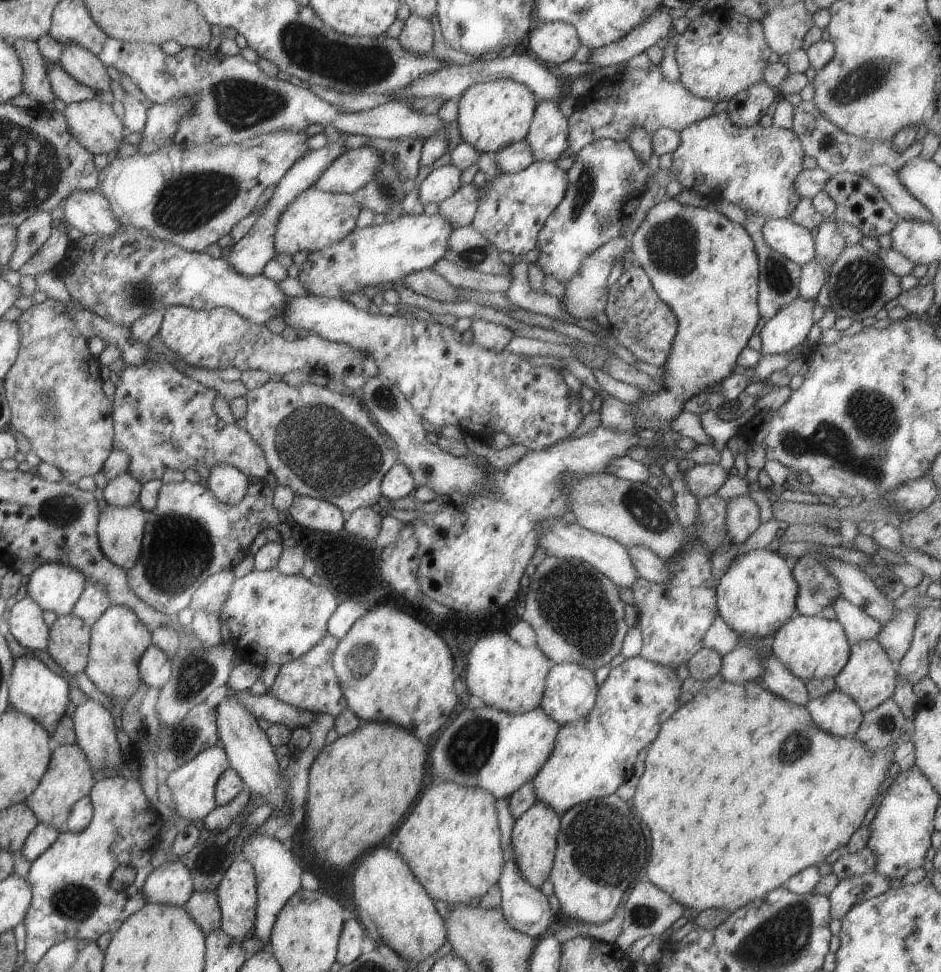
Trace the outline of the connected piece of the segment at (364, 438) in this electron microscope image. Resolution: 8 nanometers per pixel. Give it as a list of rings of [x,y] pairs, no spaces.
[[[272,379],[266,382],[263,386],[256,389],[250,389],[248,395],[245,397],[247,401],[247,412],[244,420],[246,420],[246,431],[250,437],[262,448],[265,458],[267,459],[270,471],[278,479],[278,484],[288,486],[294,495],[301,495],[304,497],[313,497],[314,499],[321,499],[331,504],[334,504],[340,511],[348,516],[358,508],[372,507],[381,496],[381,483],[388,470],[398,462],[398,454],[394,450],[393,445],[389,439],[381,431],[381,429],[374,424],[371,415],[367,412],[362,400],[359,400],[354,394],[338,394],[329,390],[327,386],[317,386],[313,383],[303,383],[300,385],[288,385],[285,381],[279,380],[277,382]]]

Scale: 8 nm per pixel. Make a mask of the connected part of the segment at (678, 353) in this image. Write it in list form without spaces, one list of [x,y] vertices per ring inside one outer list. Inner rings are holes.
[[[666,198],[654,206],[646,219],[631,236],[631,255],[648,276],[657,296],[674,312],[678,333],[667,364],[665,376],[658,382],[663,388],[654,395],[646,395],[638,402],[641,414],[654,416],[656,420],[672,422],[683,410],[684,403],[695,395],[721,383],[733,375],[740,352],[760,320],[757,299],[759,296],[759,261],[754,242],[748,232],[729,220],[716,208],[694,208]]]

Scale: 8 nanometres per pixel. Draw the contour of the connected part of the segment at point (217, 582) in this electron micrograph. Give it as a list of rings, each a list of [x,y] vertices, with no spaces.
[[[230,569],[220,570],[211,575],[193,595],[191,608],[203,609],[219,616],[235,578]]]

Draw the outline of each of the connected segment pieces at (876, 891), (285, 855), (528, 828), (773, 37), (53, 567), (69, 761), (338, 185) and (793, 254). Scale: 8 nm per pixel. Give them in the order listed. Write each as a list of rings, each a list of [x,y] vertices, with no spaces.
[[[875,870],[840,881],[829,897],[831,919],[842,919],[855,905],[887,892],[890,884],[890,879]]]
[[[261,833],[252,834],[242,844],[243,858],[252,864],[257,883],[257,918],[254,936],[264,942],[271,938],[277,915],[289,899],[301,890],[302,865],[297,856],[288,852],[284,844]]]
[[[537,801],[515,820],[512,834],[513,856],[520,873],[534,887],[541,888],[542,884],[550,879],[560,828],[561,816],[541,801]]]
[[[804,1],[770,9],[761,24],[766,43],[780,57],[799,50],[806,33],[815,26]]]
[[[45,563],[36,568],[28,582],[28,593],[42,611],[53,610],[58,616],[72,613],[88,584],[76,567],[63,563]]]
[[[77,744],[58,746],[51,754],[50,765],[42,776],[40,785],[28,796],[25,804],[32,810],[39,822],[50,824],[62,833],[66,830],[65,825],[72,806],[92,791],[96,782],[93,773],[92,766]]]
[[[367,146],[349,150],[332,162],[314,187],[320,191],[352,195],[374,179],[382,157],[385,155],[379,150]]]
[[[771,219],[763,224],[765,242],[774,251],[800,266],[810,263],[817,256],[815,236],[804,226],[788,219]]]

